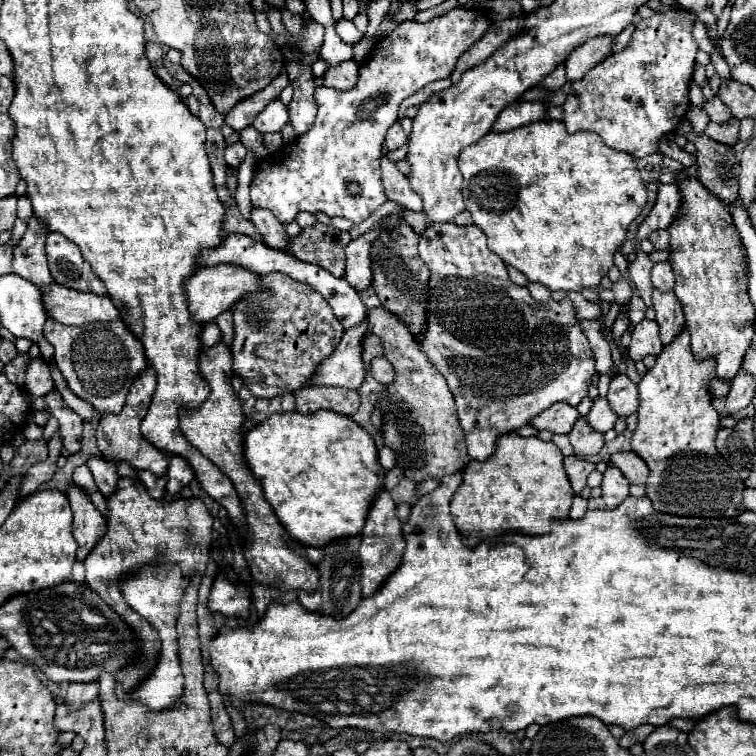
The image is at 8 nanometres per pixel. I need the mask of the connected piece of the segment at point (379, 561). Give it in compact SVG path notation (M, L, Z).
M381 489L375 497L375 501L369 507L365 525L363 525L363 541L359 547L359 555L361 555L361 587L363 587L363 597L373 595L379 585L383 583L383 579L393 573L395 567L399 567L401 563L401 555L403 555L403 537L401 537L401 521L395 515L395 503L389 495L389 491Z

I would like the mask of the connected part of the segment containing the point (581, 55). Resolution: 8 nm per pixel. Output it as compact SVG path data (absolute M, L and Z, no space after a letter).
M599 35L597 39L589 39L581 47L577 47L569 55L569 59L565 61L565 65L567 65L567 79L569 81L581 79L593 65L597 65L605 57L609 57L613 41L615 41L613 35Z

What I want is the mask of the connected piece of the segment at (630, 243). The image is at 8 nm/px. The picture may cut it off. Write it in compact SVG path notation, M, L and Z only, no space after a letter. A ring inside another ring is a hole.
M661 183L659 185L659 191L657 191L657 201L655 201L651 213L637 227L635 237L633 239L627 239L623 243L621 251L625 255L629 255L629 253L635 251L635 247L637 247L639 241L643 241L643 239L649 237L649 233L653 233L657 229L667 229L673 223L673 219L677 217L679 207L681 207L681 193L679 193L679 189L675 185L663 185Z

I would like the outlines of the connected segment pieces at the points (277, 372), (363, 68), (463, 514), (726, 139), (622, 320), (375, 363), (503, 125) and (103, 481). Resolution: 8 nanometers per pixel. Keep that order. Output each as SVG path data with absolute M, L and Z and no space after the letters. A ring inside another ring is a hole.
M269 273L259 277L259 291L243 295L231 309L235 337L231 343L233 353L233 373L243 379L245 387L255 397L281 397L303 387L315 373L315 367L329 357L343 337L343 327L333 315L329 303L309 285L293 281L285 273Z
M455 7L447 11L445 15L435 17L433 21L419 23L415 19L405 21L397 25L387 37L375 43L375 49L371 57L359 65L359 77L355 87L349 91L337 91L337 89L327 89L327 87L317 87L315 89L315 103L319 107L317 119L313 127L297 137L293 143L283 145L279 151L271 153L265 157L251 179L251 203L253 207L265 207L275 213L275 217L281 223L293 221L299 211L309 211L309 213L327 213L329 217L345 217L353 225L363 223L367 217L373 215L377 207L381 207L387 201L383 181L381 181L381 145L385 139L387 129L395 123L397 109L405 97L411 97L419 89L423 89L427 83L437 81L437 79L449 79L455 71L457 59L473 45L477 43L493 25L493 19L479 9L463 9ZM357 183L359 193L353 195L349 193L349 185Z
M509 431L499 435L495 453L485 461L471 459L463 471L463 481L457 487L451 499L451 513L455 517L457 527L467 537L465 543L473 547L473 543L483 541L485 537L495 537L507 531L519 531L525 535L545 535L549 533L551 519L559 519L569 515L569 507L573 501L573 489L563 469L563 453L553 441L543 441L539 437L521 437L517 431Z
M731 117L729 119L729 123L709 123L707 125L707 129L705 129L705 133L711 137L711 139L715 139L715 141L719 141L719 143L725 143L725 145L733 145L733 143L737 143L739 141L739 119L737 117Z
M625 311L625 313L619 313L617 315L617 319L615 319L615 323L613 323L613 335L615 335L615 341L623 335L623 331L629 327L629 313Z
M373 357L373 361L371 361L371 375L379 383L387 385L387 383L393 381L393 367L391 367L391 363L385 357Z
M515 101L499 113L491 131L503 133L503 131L511 131L517 127L529 125L533 121L541 121L545 119L545 111L547 111L545 105L539 101Z
M89 455L87 457L87 467L95 477L97 489L103 495L111 495L115 491L117 479L119 479L115 465L111 465L107 459L101 459L101 455Z

